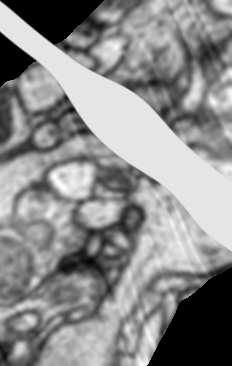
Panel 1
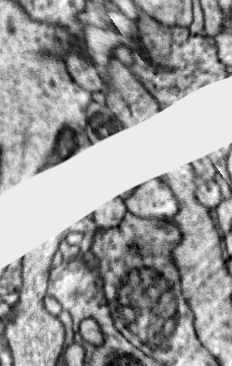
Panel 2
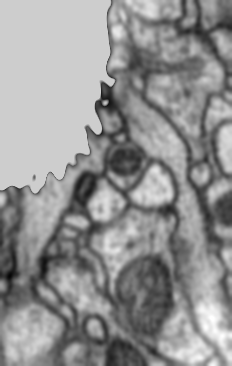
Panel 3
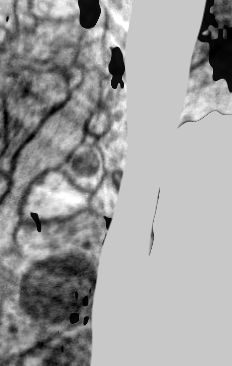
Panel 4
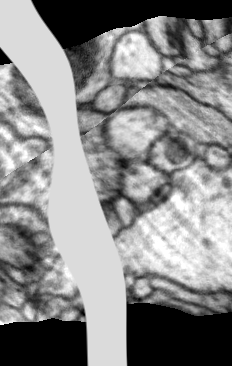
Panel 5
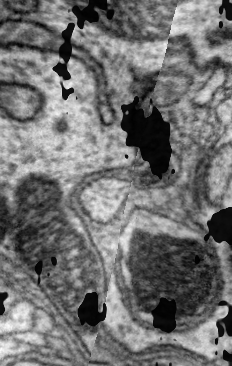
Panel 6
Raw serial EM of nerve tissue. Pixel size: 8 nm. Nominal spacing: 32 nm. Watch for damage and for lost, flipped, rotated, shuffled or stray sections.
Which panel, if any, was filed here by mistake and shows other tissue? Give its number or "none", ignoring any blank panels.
6

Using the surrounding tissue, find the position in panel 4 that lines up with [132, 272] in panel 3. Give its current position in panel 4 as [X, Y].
[79, 270]

